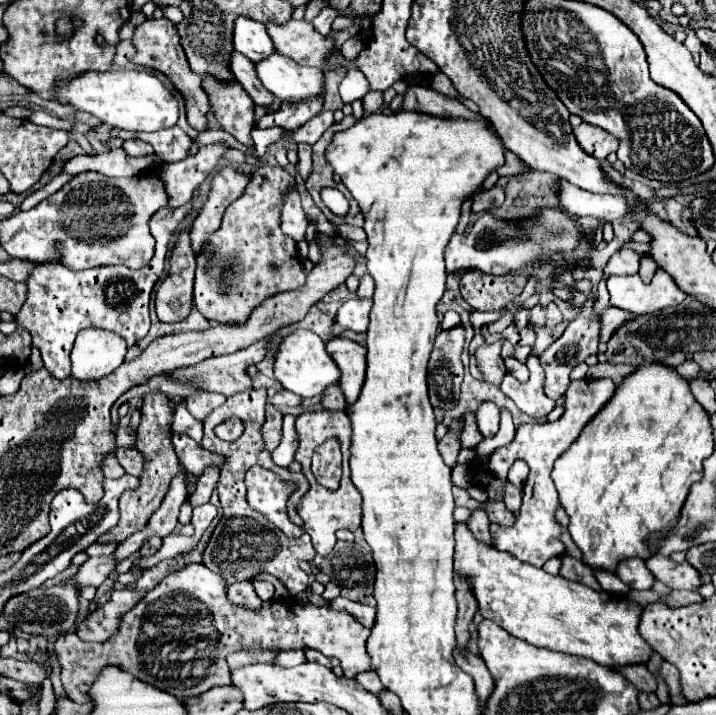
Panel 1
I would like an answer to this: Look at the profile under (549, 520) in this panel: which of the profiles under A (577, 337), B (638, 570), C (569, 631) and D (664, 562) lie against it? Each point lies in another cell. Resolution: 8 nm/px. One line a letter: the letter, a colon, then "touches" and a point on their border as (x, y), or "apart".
A: touches (566, 388)
B: apart
C: touches (515, 557)
D: apart

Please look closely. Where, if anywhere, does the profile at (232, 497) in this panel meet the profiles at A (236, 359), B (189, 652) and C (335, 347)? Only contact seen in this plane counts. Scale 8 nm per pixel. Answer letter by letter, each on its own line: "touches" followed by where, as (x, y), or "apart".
A: touches (239, 391)
B: touches (214, 572)
C: apart

